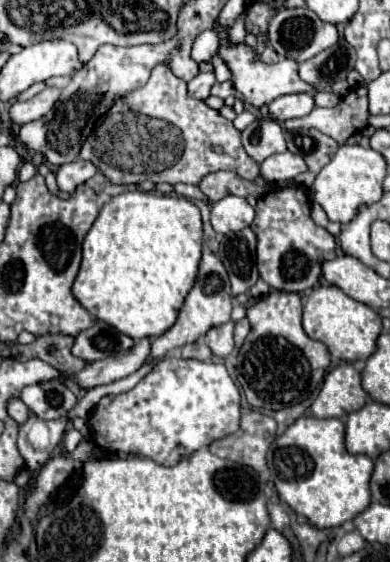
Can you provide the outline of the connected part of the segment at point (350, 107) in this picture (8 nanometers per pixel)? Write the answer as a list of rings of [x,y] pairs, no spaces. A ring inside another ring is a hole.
[[[362,83],[360,87],[352,87],[352,89],[340,99],[340,103],[338,103],[336,107],[330,107],[330,109],[314,107],[314,109],[310,111],[310,115],[300,117],[300,119],[290,119],[290,121],[284,123],[284,127],[286,127],[286,129],[300,129],[300,127],[310,129],[310,127],[314,127],[314,129],[318,129],[318,131],[330,135],[332,139],[336,139],[338,145],[346,145],[348,139],[350,139],[354,133],[358,133],[358,131],[362,131],[364,127],[368,127],[368,117],[370,117],[370,113],[368,113],[368,87]]]

